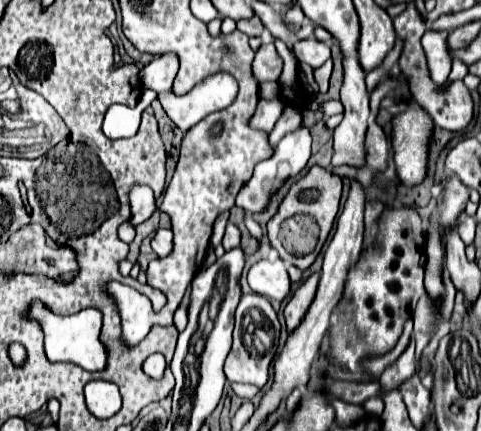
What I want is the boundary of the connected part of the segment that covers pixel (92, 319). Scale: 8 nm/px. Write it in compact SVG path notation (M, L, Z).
M39 301L31 305L31 317L37 319L45 333L45 355L49 361L77 363L87 371L103 371L107 367L107 347L99 339L101 335L101 313L97 309L83 309L77 315L55 315L45 309Z

